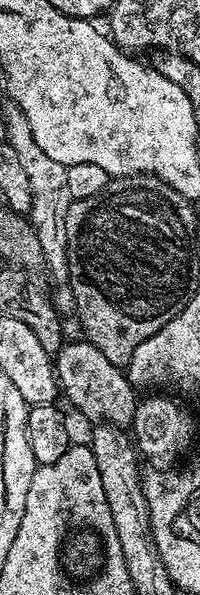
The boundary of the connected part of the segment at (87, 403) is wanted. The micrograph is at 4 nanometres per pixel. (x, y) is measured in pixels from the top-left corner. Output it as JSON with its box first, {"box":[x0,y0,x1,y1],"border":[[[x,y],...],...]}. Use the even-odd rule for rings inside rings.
{"box":[55,338,138,428],"border":[[[78,338],[71,342],[66,341],[55,354],[56,379],[59,382],[62,395],[91,422],[100,422],[117,425],[122,428],[130,427],[135,421],[138,397],[127,380],[126,373],[106,358],[101,350]]]}

